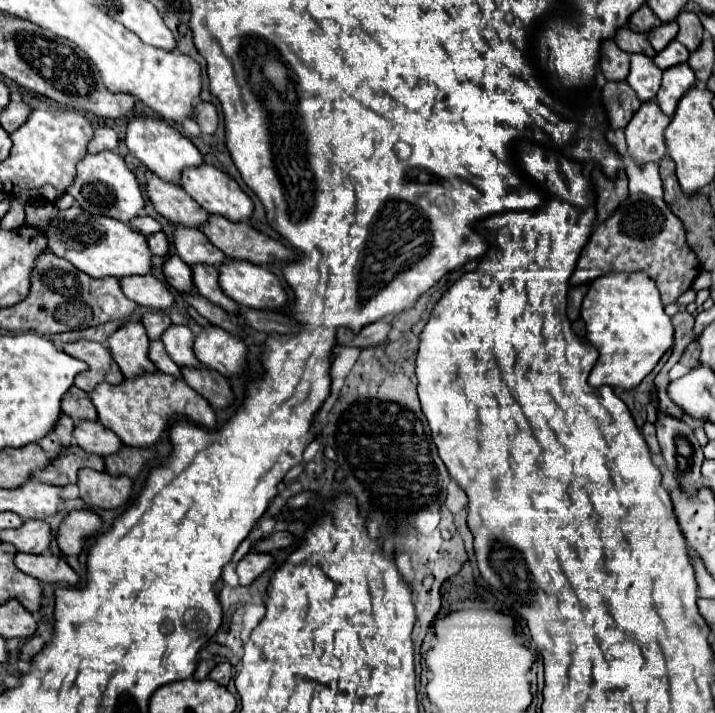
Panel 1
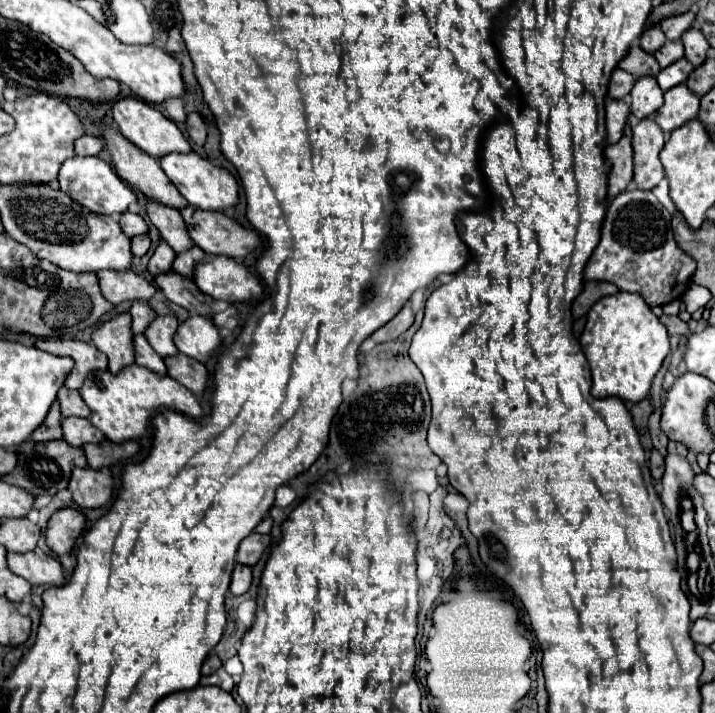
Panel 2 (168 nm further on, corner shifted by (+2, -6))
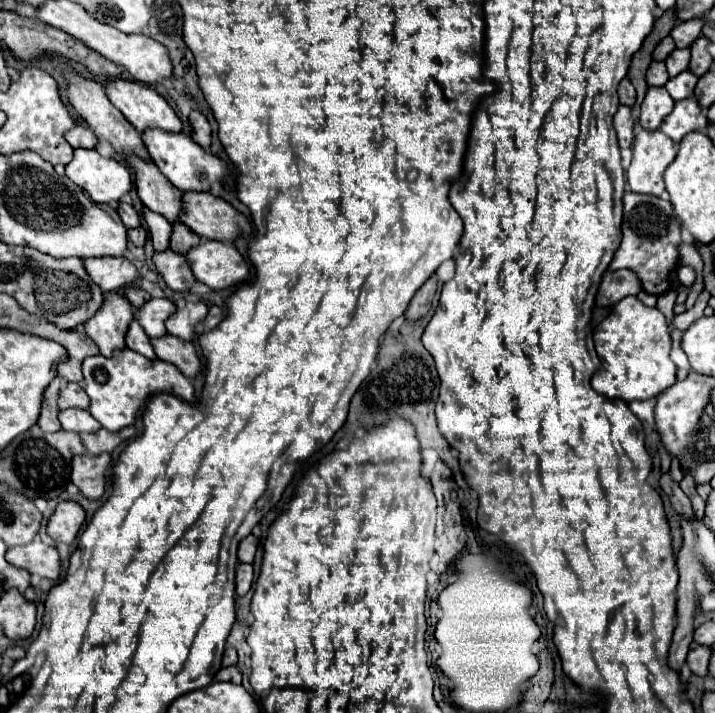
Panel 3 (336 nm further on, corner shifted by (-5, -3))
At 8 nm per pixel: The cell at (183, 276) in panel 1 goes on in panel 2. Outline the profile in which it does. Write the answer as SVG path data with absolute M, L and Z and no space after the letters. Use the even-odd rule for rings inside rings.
M161 240L161 244L157 246L155 254L149 260L149 272L151 272L151 276L169 274L173 270L173 260L175 260L173 250L169 250L169 246L165 246L165 242Z

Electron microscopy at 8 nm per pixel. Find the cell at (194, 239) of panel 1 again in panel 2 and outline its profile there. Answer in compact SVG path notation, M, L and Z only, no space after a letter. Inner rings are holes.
M149 200L147 214L149 214L149 220L161 232L161 238L173 248L175 254L183 254L195 246L193 240L189 238L187 226L185 226L179 210L173 210L173 208L167 208L167 206L161 206L161 204Z

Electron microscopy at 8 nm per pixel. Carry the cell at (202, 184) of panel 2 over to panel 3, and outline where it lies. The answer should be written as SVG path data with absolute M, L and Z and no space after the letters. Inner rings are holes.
M146 129L142 133L142 141L148 149L148 155L156 163L156 167L180 189L180 191L208 191L214 181L220 181L228 169L226 163L216 155L206 153L198 143L194 143L188 135L162 131L162 129Z

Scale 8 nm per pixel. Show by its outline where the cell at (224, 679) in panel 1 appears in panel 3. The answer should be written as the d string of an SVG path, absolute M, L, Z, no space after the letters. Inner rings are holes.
M224 667L216 673L214 681L230 681L230 683L242 683L242 673L238 671L238 667Z

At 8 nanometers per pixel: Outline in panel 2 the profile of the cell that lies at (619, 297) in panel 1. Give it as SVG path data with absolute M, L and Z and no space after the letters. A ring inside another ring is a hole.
M617 292L597 300L581 334L581 346L589 358L595 398L617 396L621 400L639 402L649 394L653 376L669 354L669 334L661 320L651 312L645 298L637 292Z

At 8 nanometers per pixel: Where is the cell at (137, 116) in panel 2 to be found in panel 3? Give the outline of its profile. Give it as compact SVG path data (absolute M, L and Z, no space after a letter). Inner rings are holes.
M114 77L106 81L106 95L112 105L126 117L126 121L130 121L138 131L148 127L160 127L166 131L182 129L174 109L150 85Z

